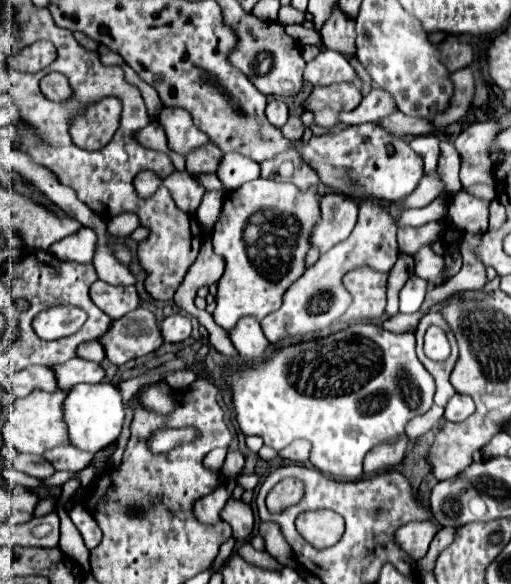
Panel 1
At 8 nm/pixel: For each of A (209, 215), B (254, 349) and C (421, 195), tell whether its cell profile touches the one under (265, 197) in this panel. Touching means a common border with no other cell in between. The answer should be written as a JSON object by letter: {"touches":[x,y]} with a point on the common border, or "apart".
{"A":{"touches":[220,213]},"B":{"touches":[241,317]},"C":"apart"}

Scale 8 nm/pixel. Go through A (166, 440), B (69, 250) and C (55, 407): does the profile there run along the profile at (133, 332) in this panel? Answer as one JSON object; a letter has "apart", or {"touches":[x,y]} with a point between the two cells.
{"A":"apart","B":"apart","C":"apart"}

